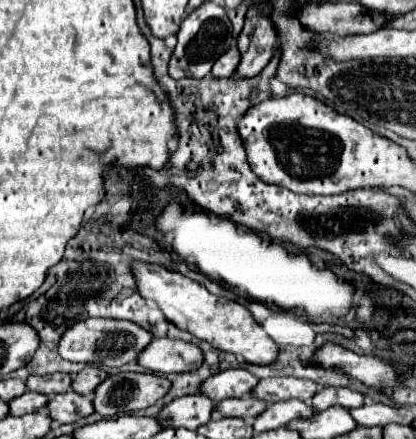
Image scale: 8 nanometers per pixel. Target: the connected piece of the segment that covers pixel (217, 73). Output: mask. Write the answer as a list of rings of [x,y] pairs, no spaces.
[[[231,46],[231,48],[213,64],[211,74],[213,74],[215,78],[231,78],[233,72],[235,72],[235,68],[237,68],[237,64],[239,64],[239,50],[237,50],[235,46]]]

